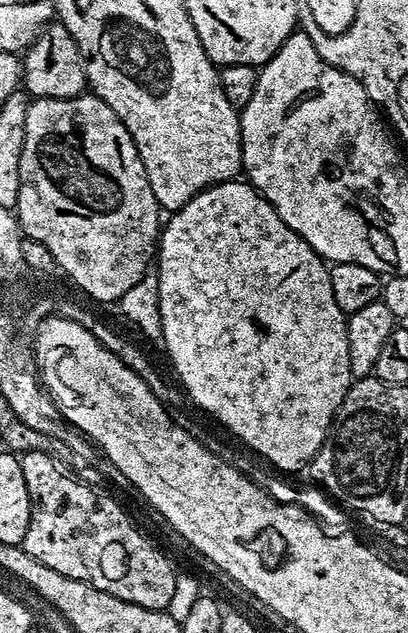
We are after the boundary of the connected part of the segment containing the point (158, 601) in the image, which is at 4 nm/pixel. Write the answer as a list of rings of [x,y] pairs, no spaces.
[[[26,452],[19,456],[19,460],[22,473],[26,473],[26,489],[32,502],[30,527],[26,529],[22,544],[24,551],[30,553],[34,561],[50,565],[54,573],[86,581],[94,585],[94,589],[122,597],[122,601],[130,601],[155,611],[167,609],[170,597],[174,597],[177,568],[172,568],[171,561],[128,520],[127,513],[110,496],[99,495],[94,488],[71,479],[72,475],[44,452]]]

